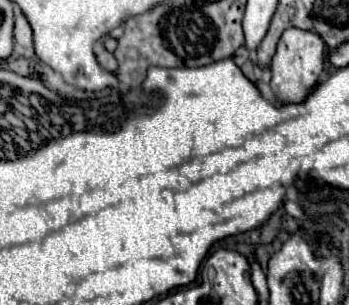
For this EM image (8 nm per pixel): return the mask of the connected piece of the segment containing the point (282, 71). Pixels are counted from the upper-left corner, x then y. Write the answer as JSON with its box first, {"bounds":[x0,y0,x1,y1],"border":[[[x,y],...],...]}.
{"bounds":[271,27,325,103],"border":[[[289,27],[277,45],[277,53],[271,61],[271,89],[281,103],[299,103],[307,97],[309,89],[321,79],[323,73],[323,57],[325,57],[325,41],[315,31],[303,31],[297,27]]]}

